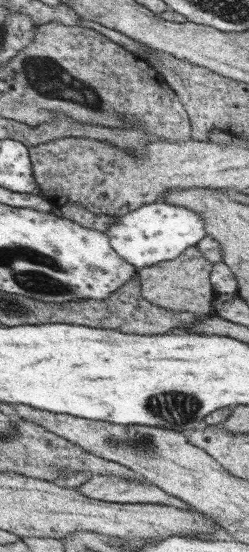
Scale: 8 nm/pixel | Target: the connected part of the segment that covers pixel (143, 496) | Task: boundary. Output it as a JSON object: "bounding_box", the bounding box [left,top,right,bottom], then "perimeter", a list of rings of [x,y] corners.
{"bounding_box":[80,476,192,512],"perimeter":[[[94,476],[80,488],[82,494],[104,500],[104,502],[118,502],[118,504],[162,504],[178,510],[192,512],[192,508],[182,502],[180,498],[166,496],[164,492],[148,486],[148,482],[134,484],[132,480],[120,476]]]}

